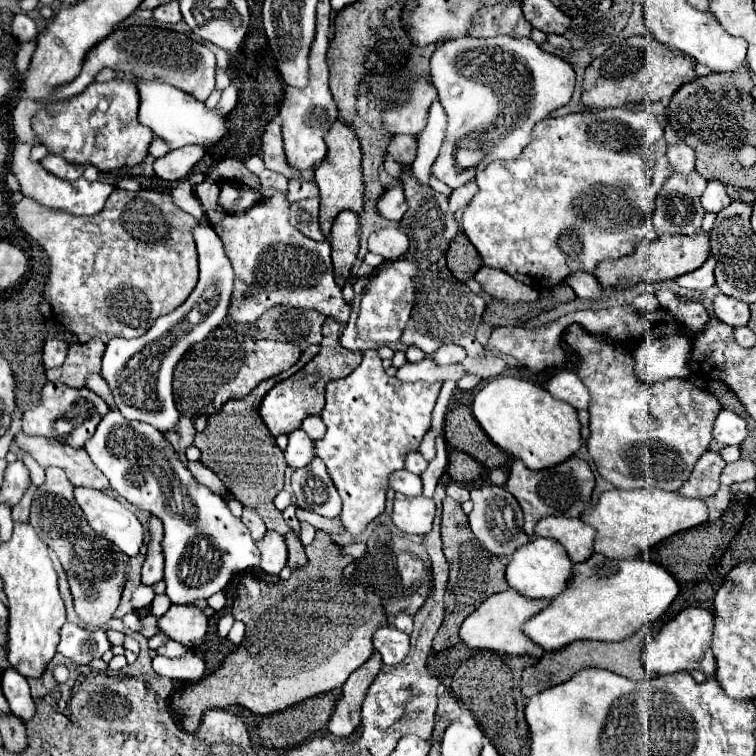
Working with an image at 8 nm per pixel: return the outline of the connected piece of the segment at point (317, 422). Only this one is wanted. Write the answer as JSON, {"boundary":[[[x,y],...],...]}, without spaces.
{"boundary":[[[318,415],[306,417],[306,419],[302,421],[302,429],[304,429],[304,431],[308,433],[308,437],[312,437],[314,441],[320,439],[320,437],[324,437],[324,433],[326,433],[326,425],[324,425],[324,421],[322,421]]]}

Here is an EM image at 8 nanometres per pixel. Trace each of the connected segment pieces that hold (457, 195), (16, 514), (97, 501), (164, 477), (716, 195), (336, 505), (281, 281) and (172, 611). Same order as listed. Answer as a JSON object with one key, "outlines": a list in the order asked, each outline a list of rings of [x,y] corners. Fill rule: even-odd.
{"outlines":[[[[470,181],[470,183],[462,185],[460,189],[452,191],[452,195],[450,195],[450,209],[452,209],[452,213],[458,211],[460,207],[466,207],[476,191],[478,191],[478,185],[474,181]]],[[[30,487],[24,497],[20,499],[18,505],[12,507],[12,519],[14,523],[26,523],[28,521],[28,513],[30,513],[30,501],[32,501],[32,495],[36,493],[36,487]]],[[[74,487],[74,497],[76,497],[76,503],[80,505],[80,509],[86,515],[88,525],[96,533],[100,533],[102,537],[106,537],[114,545],[118,545],[128,557],[134,557],[134,555],[140,553],[140,547],[144,543],[144,527],[142,527],[142,523],[138,521],[138,517],[132,511],[128,511],[120,501],[116,501],[114,497],[110,497],[104,491],[98,491],[98,489]]],[[[108,411],[84,449],[120,497],[162,521],[164,583],[172,603],[208,599],[222,591],[236,573],[258,567],[260,553],[248,527],[230,513],[220,495],[194,479],[158,429],[142,421],[128,421],[120,411]]],[[[708,181],[708,187],[702,193],[700,201],[702,201],[702,207],[712,213],[720,213],[724,207],[730,205],[730,197],[720,181]]],[[[318,457],[292,473],[292,489],[298,499],[298,507],[302,509],[314,511],[328,519],[338,517],[342,511],[340,495]]],[[[224,159],[210,177],[196,187],[196,195],[208,215],[212,229],[224,243],[224,249],[232,261],[236,279],[234,293],[230,301],[230,317],[236,323],[252,323],[266,309],[274,305],[290,305],[302,309],[316,309],[326,317],[334,317],[338,321],[348,321],[350,305],[342,299],[340,287],[334,283],[332,259],[330,259],[330,243],[328,241],[312,241],[304,237],[298,229],[294,229],[288,221],[290,203],[280,191],[264,189],[254,173],[250,173],[242,161]],[[220,177],[234,181],[238,185],[246,185],[258,191],[262,197],[248,211],[240,215],[226,213],[218,203]]],[[[172,605],[160,619],[158,631],[184,647],[198,647],[204,643],[208,619],[202,609],[192,605]]]]}

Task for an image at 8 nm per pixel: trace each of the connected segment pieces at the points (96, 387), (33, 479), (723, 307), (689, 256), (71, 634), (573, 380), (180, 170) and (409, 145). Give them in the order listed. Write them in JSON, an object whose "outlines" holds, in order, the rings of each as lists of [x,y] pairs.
{"outlines":[[[[88,375],[88,377],[86,377],[86,387],[88,387],[90,391],[96,391],[96,395],[100,395],[100,397],[108,403],[110,409],[116,409],[116,403],[114,403],[114,399],[112,399],[112,393],[110,393],[106,381],[104,381],[100,375]]],[[[24,453],[24,459],[22,459],[22,461],[24,461],[24,465],[26,465],[28,471],[30,471],[30,483],[36,485],[36,487],[42,485],[42,483],[44,483],[44,469],[42,469],[30,455],[26,455],[26,453]]],[[[718,293],[714,297],[714,317],[718,317],[722,323],[730,325],[730,327],[738,327],[738,325],[746,325],[750,319],[750,309],[748,303],[728,297],[724,293]]],[[[704,231],[696,237],[680,237],[680,235],[662,235],[656,241],[642,241],[636,245],[634,253],[624,259],[606,259],[594,271],[596,279],[602,287],[628,287],[640,281],[660,283],[666,279],[676,279],[684,273],[696,271],[710,257],[710,241]]],[[[64,623],[60,629],[58,653],[70,659],[74,665],[88,665],[92,659],[102,657],[110,649],[106,631],[88,631],[74,623]]],[[[562,369],[562,371],[554,373],[548,379],[546,389],[548,389],[548,393],[552,393],[552,397],[570,403],[574,409],[588,409],[588,405],[590,405],[588,389],[572,371]]],[[[186,145],[178,151],[170,151],[154,161],[154,173],[164,181],[180,181],[190,173],[190,169],[202,159],[204,153],[206,149],[198,145]]],[[[392,135],[388,143],[388,153],[400,165],[412,165],[416,157],[416,137],[414,135]]]]}

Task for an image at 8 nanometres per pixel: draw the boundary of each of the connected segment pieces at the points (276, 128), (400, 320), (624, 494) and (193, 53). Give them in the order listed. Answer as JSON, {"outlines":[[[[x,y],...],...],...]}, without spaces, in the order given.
{"outlines":[[[[272,119],[266,125],[266,129],[264,129],[264,135],[262,135],[262,159],[264,159],[264,165],[270,171],[282,173],[288,179],[292,179],[292,177],[304,177],[304,179],[310,181],[314,177],[312,169],[308,169],[308,171],[296,171],[296,169],[292,169],[288,165],[286,155],[284,155],[284,143],[282,143],[282,127],[280,127],[278,119]]],[[[402,167],[400,179],[410,205],[400,227],[412,245],[400,263],[394,265],[388,261],[370,277],[356,323],[360,339],[388,345],[394,351],[406,351],[414,345],[424,353],[434,353],[444,343],[456,343],[464,347],[470,357],[484,357],[484,347],[476,343],[474,331],[482,321],[486,301],[472,293],[462,281],[456,281],[446,267],[446,249],[458,233],[456,217],[448,209],[448,197],[422,185],[410,167]]],[[[610,489],[604,491],[596,507],[580,515],[580,519],[596,529],[594,553],[610,559],[632,559],[678,531],[706,523],[708,507],[704,499],[690,499],[662,489]]],[[[132,25],[126,29],[114,29],[112,35],[104,37],[104,41],[100,41],[100,45],[94,45],[88,51],[88,57],[84,57],[84,69],[80,71],[80,75],[72,83],[60,87],[58,93],[54,93],[52,101],[68,99],[68,97],[82,93],[92,83],[94,75],[100,73],[104,67],[110,67],[114,71],[124,71],[126,75],[130,75],[134,79],[160,79],[160,81],[174,85],[180,91],[196,97],[202,103],[214,91],[216,59],[208,47],[192,41],[184,33],[158,29],[158,27],[150,27],[150,25]]]]}

